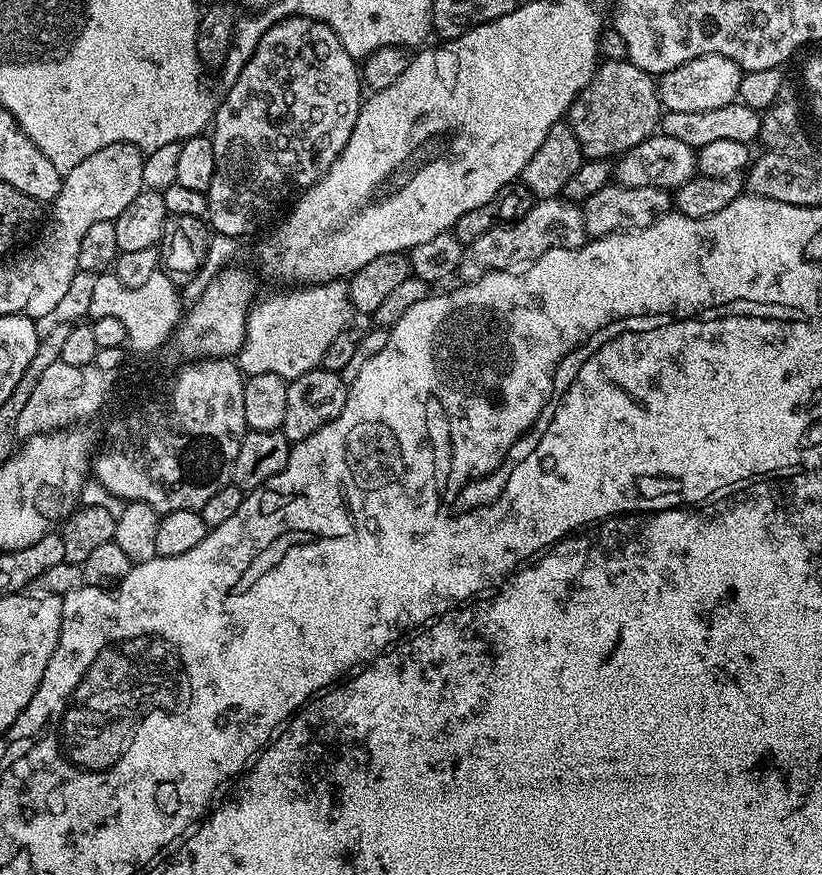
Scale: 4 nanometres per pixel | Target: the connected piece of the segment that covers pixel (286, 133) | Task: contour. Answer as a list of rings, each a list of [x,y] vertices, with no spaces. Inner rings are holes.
[[[288,16],[285,20],[279,20],[277,24],[272,24],[270,30],[266,30],[266,34],[262,34],[254,54],[237,72],[240,73],[237,74],[232,89],[225,94],[224,100],[222,96],[214,113],[214,127],[210,132],[214,146],[214,182],[210,182],[210,190],[206,193],[208,197],[206,220],[211,231],[217,236],[233,238],[241,238],[240,236],[248,236],[251,232],[258,231],[279,210],[283,200],[291,201],[301,190],[309,188],[311,184],[317,184],[324,177],[326,170],[330,170],[330,166],[346,146],[346,142],[354,130],[354,122],[358,122],[362,103],[362,95],[360,96],[360,92],[362,93],[362,72],[357,61],[353,60],[352,55],[344,49],[338,34],[334,34],[334,30],[330,30],[330,26],[305,16]]]

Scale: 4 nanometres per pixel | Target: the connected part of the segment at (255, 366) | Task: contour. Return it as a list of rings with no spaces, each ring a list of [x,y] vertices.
[[[343,279],[327,280],[325,284],[310,284],[292,292],[276,292],[264,301],[253,303],[248,313],[248,325],[244,345],[238,353],[238,363],[248,376],[270,374],[273,367],[263,364],[264,359],[273,360],[274,371],[285,378],[295,378],[319,361],[326,346],[334,342],[346,322],[354,316],[348,301],[348,286]]]

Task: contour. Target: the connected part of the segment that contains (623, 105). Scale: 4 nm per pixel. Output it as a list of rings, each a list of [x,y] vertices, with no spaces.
[[[604,60],[588,84],[576,95],[568,108],[566,123],[578,138],[581,157],[606,160],[619,157],[626,150],[638,146],[657,131],[662,105],[658,84],[648,73],[634,66],[631,60]]]

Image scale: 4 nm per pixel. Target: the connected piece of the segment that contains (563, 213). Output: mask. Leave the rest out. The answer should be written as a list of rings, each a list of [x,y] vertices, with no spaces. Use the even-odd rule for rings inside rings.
[[[563,198],[537,199],[530,214],[515,220],[513,224],[501,224],[486,230],[482,238],[474,238],[474,242],[467,244],[460,259],[458,276],[461,281],[467,282],[482,278],[488,272],[516,270],[531,264],[551,248],[574,250],[581,248],[585,243],[584,214],[581,205]]]

